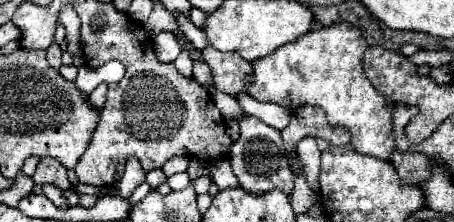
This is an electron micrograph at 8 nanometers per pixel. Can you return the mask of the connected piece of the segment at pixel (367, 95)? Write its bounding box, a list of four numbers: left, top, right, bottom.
[248,22,432,186]

